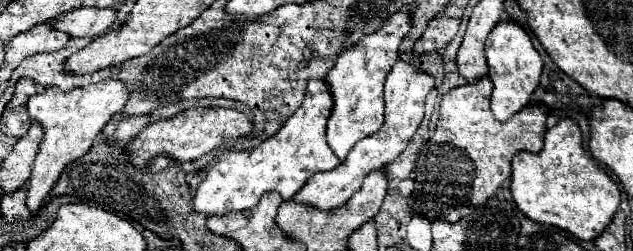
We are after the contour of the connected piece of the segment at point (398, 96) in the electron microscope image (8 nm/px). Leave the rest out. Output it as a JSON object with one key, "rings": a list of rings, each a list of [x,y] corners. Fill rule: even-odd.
{"rings":[[[397,60],[391,74],[385,82],[385,124],[379,132],[373,136],[367,136],[359,140],[349,156],[333,170],[319,172],[307,180],[307,184],[295,194],[295,202],[317,206],[319,210],[333,210],[343,206],[363,184],[365,176],[373,170],[381,170],[387,164],[391,164],[409,144],[413,134],[417,132],[423,112],[425,112],[425,96],[433,88],[433,76],[429,72],[423,72],[403,60]]]}

